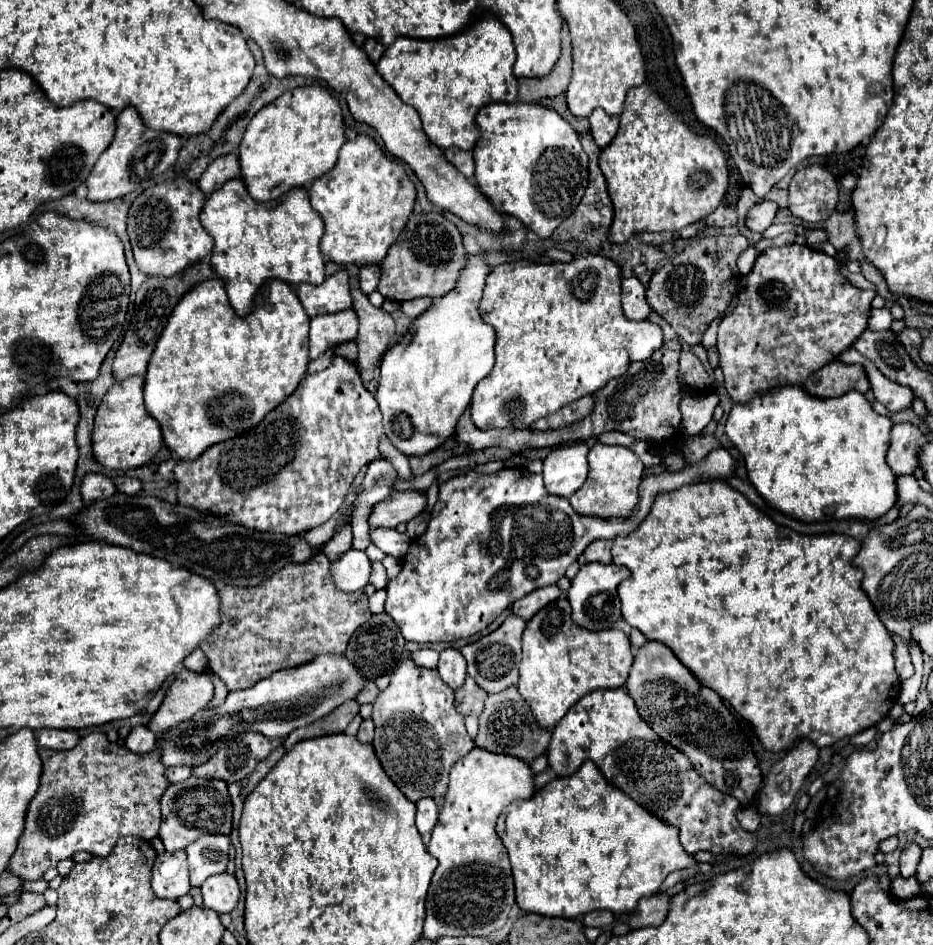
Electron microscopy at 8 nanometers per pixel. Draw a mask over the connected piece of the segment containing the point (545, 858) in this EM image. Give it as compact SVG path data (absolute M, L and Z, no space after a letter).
M586 760L570 776L554 778L536 790L532 798L508 804L498 818L496 832L510 856L518 906L540 916L572 920L592 910L632 912L640 898L658 892L670 872L692 868L706 875L712 869L709 863L698 862L684 852L674 826L660 822L638 802L632 802L632 798L608 784L592 760Z

